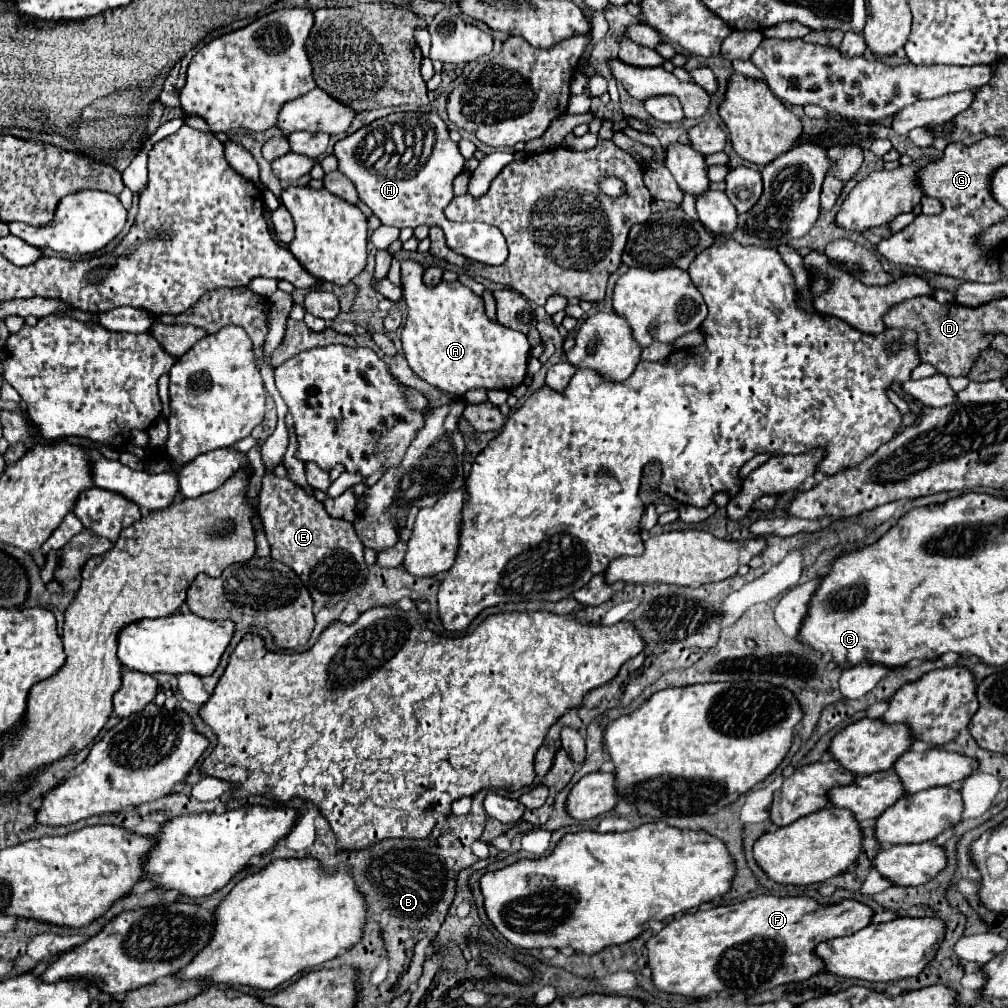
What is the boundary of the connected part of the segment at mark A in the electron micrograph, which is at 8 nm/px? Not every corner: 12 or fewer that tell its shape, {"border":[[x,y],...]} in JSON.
{"border":[[402,262],[414,374],[456,396],[526,378],[526,334]]}

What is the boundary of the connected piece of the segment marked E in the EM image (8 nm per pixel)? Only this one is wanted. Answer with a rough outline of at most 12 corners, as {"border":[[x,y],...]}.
{"border":[[270,470],[258,508],[272,558],[314,602],[358,592],[352,522]]}

